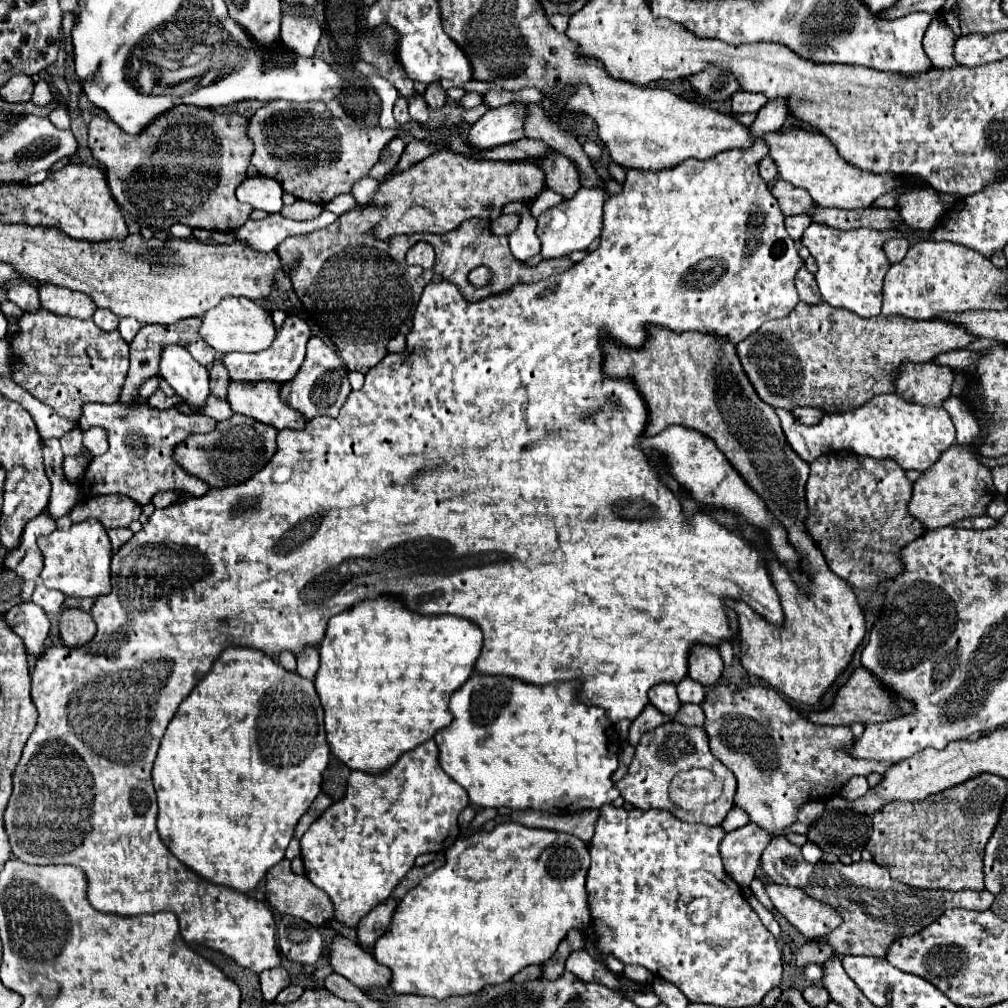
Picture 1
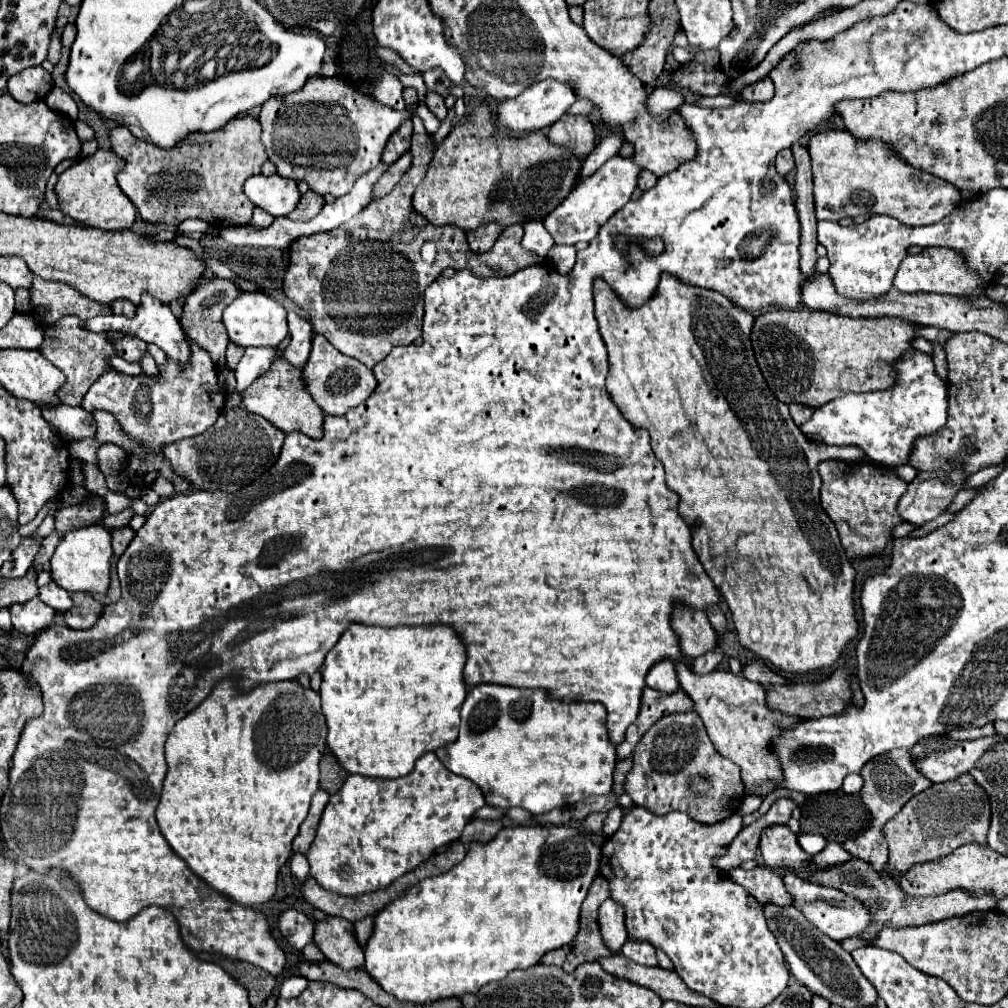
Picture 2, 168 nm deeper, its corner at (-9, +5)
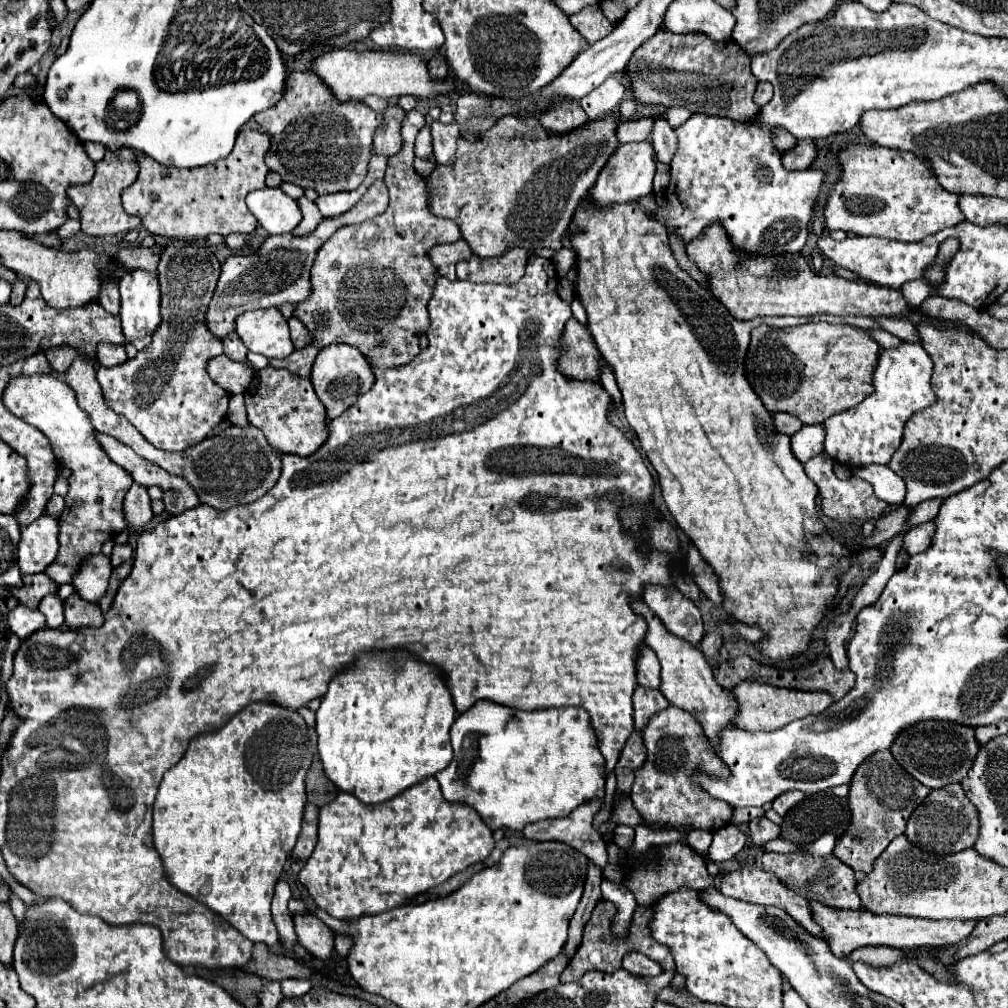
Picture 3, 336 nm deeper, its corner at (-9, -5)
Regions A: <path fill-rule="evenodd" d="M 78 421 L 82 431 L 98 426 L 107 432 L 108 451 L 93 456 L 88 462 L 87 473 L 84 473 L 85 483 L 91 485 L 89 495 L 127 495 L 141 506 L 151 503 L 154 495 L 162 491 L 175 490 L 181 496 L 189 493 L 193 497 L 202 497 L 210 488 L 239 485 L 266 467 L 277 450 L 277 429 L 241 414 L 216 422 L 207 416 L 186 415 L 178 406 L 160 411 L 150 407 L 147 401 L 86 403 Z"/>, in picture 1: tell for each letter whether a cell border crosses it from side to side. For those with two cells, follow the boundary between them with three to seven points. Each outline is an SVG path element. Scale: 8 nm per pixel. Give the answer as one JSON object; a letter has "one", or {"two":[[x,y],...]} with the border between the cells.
{"A":{"two":[[216,422],[212,429],[191,434],[173,450],[178,465],[200,478],[209,488]]}}

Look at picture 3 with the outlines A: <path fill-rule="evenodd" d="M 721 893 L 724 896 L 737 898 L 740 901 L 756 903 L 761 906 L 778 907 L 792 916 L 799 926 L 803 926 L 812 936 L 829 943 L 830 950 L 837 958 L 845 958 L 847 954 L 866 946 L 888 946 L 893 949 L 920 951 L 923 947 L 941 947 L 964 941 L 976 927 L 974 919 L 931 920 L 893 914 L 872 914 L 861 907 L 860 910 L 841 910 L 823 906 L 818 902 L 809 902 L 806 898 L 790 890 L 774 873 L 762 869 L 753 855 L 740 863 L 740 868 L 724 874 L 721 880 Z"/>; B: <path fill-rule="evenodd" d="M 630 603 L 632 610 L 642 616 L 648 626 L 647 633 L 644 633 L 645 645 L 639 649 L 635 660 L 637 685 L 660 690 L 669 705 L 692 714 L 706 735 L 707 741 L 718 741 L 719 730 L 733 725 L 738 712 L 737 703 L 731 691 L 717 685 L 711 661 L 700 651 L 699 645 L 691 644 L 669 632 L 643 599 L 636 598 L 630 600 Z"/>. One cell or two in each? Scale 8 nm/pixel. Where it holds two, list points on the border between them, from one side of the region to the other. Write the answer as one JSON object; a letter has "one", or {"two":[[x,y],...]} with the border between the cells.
{"A":{"two":[[809,902],[813,919],[826,934],[829,942]]},"B":{"two":[[645,645],[651,649],[659,662],[660,675],[657,689]]}}

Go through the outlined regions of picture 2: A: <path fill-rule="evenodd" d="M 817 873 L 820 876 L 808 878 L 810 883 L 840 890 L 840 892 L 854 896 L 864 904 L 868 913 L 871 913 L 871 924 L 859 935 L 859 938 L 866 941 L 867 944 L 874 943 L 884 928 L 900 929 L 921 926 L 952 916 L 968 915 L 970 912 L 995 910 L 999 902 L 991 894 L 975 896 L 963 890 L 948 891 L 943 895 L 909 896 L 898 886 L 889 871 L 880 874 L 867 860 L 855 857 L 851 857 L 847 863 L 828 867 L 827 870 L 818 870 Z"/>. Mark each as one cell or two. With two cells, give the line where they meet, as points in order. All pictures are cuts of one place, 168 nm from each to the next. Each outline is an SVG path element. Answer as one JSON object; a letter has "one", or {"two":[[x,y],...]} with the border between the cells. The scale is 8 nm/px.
{"A":"one"}

